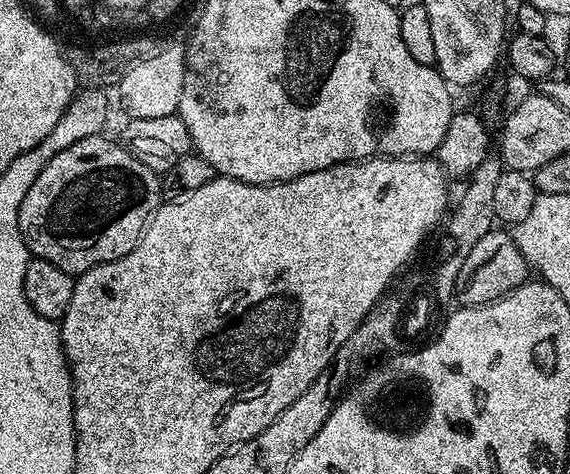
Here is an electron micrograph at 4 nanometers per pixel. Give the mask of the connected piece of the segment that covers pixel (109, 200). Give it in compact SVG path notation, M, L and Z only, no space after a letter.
M106 137L76 140L76 144L54 154L40 176L36 176L36 184L28 188L24 204L20 204L18 223L24 244L30 249L31 255L48 260L48 264L56 264L56 268L71 276L128 256L128 252L132 252L132 248L136 248L142 239L147 222L164 198L159 175L140 164L140 160L136 160L136 156L132 156L125 145L117 141L114 143Z

